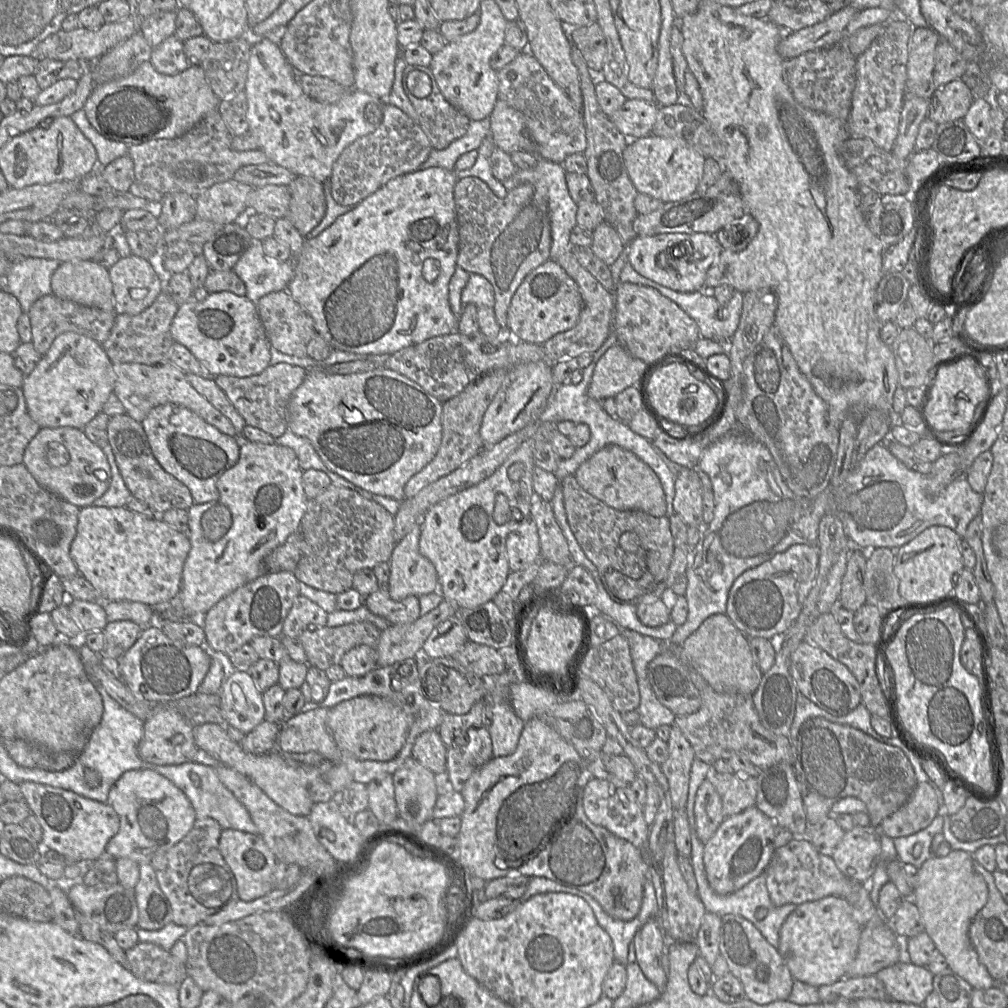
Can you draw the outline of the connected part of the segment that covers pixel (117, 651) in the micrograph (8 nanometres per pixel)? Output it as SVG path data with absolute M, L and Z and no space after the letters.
M130 620L108 622L103 629L105 636L104 654L119 658L129 650L139 638L142 627Z

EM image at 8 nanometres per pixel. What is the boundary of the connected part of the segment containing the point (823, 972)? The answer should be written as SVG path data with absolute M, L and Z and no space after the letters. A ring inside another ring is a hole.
M827 896L816 901L805 902L798 905L782 924L778 952L784 959L793 979L814 987L833 984L846 977L847 970L858 950L863 926L854 918L853 910L844 898Z

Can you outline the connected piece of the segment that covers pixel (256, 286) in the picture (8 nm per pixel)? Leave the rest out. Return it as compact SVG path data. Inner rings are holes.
M253 239L233 267L246 286L246 297L257 303L263 296L287 289L294 275L293 259L279 261L267 256L262 241Z

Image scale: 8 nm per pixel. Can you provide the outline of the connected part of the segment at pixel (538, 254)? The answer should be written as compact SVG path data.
M467 177L457 181L454 187L454 202L456 210L456 218L458 224L459 244L458 244L458 256L457 266L468 272L469 274L478 274L486 278L494 289L494 306L493 311L495 318L502 329L507 329L507 313L510 306L512 297L516 292L519 285L522 283L524 278L535 270L537 267L545 263L550 259L550 248L551 248L551 225L549 208L546 194L541 194L536 188L530 183L523 183L517 187L508 191L507 196L503 199L498 198L492 190L487 186L485 182L477 177Z

